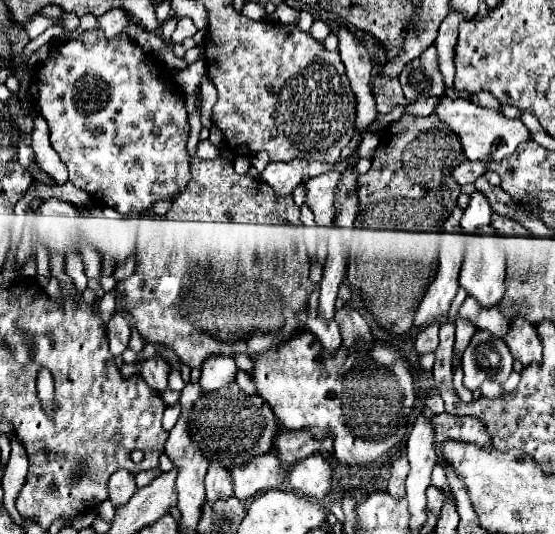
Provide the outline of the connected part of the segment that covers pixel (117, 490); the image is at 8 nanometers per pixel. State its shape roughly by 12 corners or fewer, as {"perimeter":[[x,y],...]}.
{"perimeter":[[127,470],[108,482],[108,498],[115,506],[129,502],[137,490]]}

